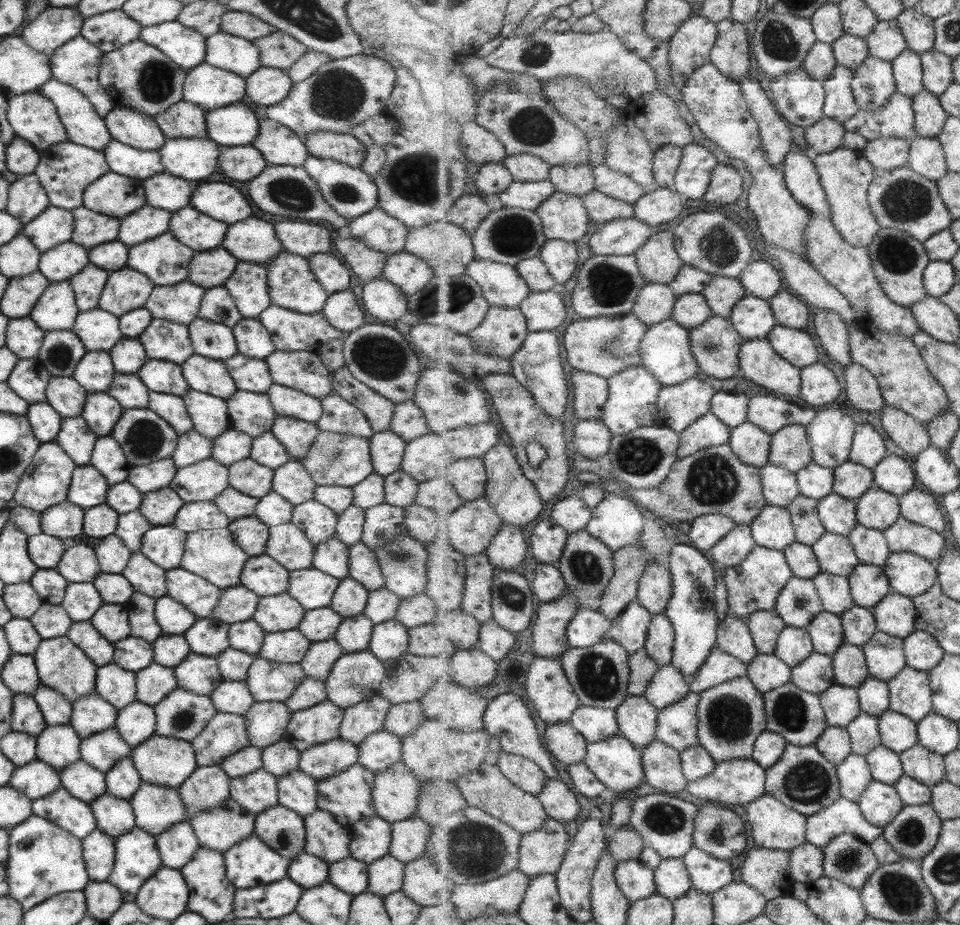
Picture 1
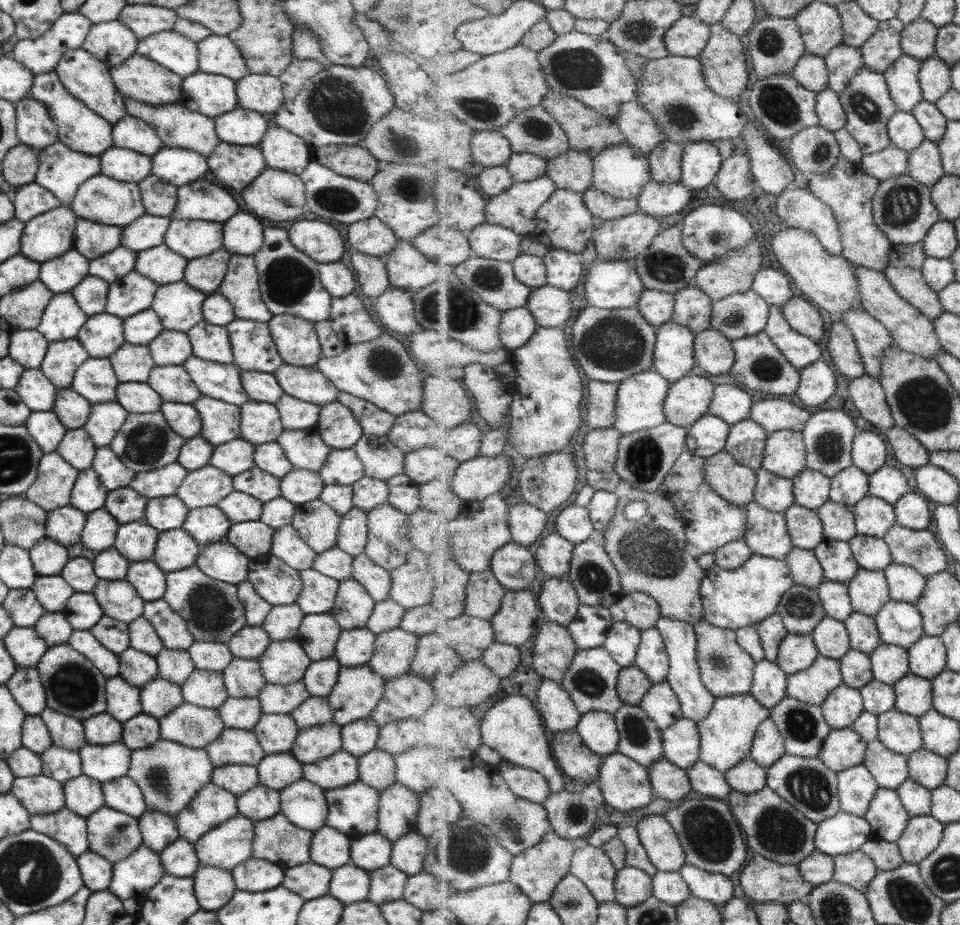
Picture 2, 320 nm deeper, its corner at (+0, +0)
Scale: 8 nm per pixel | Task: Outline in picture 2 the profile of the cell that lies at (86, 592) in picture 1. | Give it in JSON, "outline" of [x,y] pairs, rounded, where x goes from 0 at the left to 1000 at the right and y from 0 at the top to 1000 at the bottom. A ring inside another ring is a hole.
{"outline":[[[77,640],[68,652],[65,665],[76,681],[92,682],[108,665],[96,641]]]}

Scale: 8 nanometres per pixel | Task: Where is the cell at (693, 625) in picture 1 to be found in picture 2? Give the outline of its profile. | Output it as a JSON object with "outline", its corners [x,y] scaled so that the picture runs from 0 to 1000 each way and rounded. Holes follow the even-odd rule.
{"outline":[[[690,666],[683,678],[692,688],[694,702],[698,711],[698,725],[695,736],[705,749],[711,768],[713,776],[720,777],[726,782],[734,779],[746,759],[746,752],[739,748],[730,733],[730,723],[727,717],[727,694],[723,675],[704,668]]]}

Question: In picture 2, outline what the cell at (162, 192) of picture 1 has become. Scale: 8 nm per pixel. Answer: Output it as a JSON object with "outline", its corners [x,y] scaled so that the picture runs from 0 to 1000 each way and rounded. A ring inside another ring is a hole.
{"outline":[[[155,189],[143,198],[150,230],[174,236],[183,222],[183,201]]]}

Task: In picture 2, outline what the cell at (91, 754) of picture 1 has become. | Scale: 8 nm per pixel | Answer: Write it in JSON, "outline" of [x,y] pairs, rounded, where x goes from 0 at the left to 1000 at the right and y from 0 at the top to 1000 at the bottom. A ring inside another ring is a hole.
{"outline":[[[90,802],[81,816],[84,838],[104,846],[130,839],[135,825],[135,811],[126,802],[109,805]]]}

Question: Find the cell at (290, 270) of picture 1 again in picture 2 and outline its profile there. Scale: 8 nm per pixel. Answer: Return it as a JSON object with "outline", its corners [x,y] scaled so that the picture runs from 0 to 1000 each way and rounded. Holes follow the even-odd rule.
{"outline":[[[276,246],[274,261],[263,275],[269,298],[271,323],[283,342],[299,339],[322,348],[341,347],[346,321],[333,306],[330,284],[311,272],[302,262],[297,249]]]}

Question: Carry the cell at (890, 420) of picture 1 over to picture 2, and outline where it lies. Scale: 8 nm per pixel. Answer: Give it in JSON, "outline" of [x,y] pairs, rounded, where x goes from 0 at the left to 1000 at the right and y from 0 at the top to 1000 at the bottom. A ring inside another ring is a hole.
{"outline":[[[932,461],[922,467],[922,470],[932,489],[933,496],[941,503],[956,508],[958,505],[969,502],[968,486],[951,471],[951,468]]]}

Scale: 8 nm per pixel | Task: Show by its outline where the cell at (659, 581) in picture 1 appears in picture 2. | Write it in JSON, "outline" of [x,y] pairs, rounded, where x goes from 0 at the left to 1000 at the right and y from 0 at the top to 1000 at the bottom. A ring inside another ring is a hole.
{"outline":[[[656,640],[635,655],[638,667],[643,672],[654,672],[668,682],[680,679],[690,667],[688,653],[671,640]]]}

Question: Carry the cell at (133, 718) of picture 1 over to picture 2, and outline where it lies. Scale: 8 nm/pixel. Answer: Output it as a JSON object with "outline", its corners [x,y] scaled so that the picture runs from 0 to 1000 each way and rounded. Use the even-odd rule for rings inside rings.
{"outline":[[[150,771],[143,772],[127,783],[128,803],[135,812],[155,809],[157,804],[166,800],[165,777],[153,774]]]}

